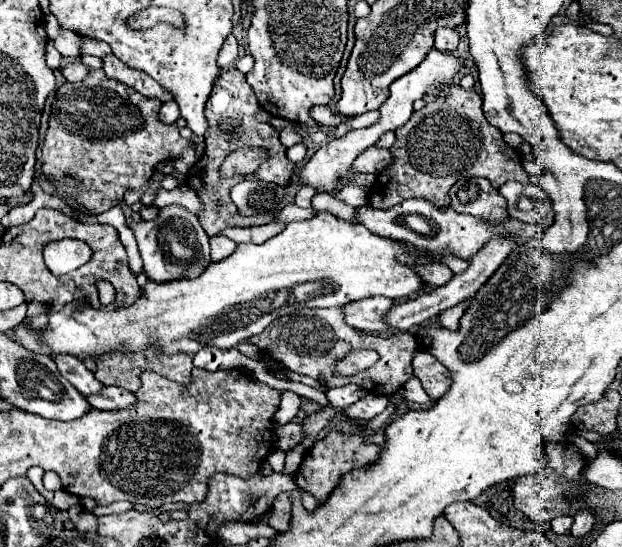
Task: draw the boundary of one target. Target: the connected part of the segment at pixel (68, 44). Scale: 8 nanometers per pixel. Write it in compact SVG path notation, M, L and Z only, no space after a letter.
M61 28L59 36L53 42L55 42L55 48L61 52L61 56L79 56L81 38L75 32Z

